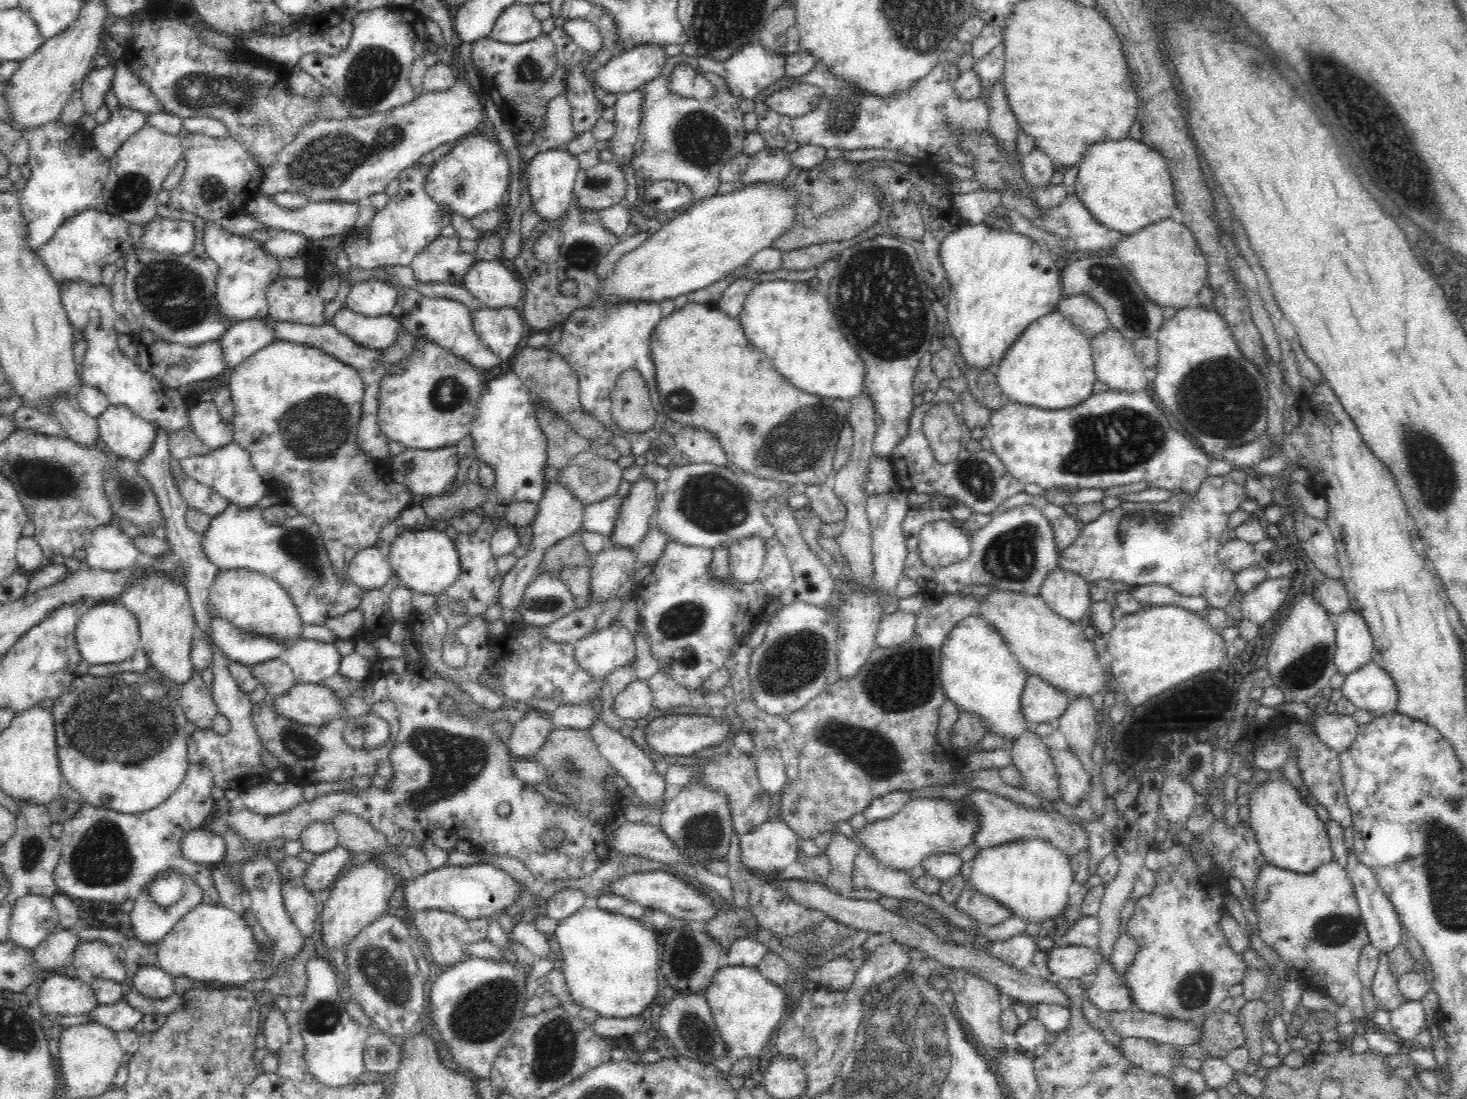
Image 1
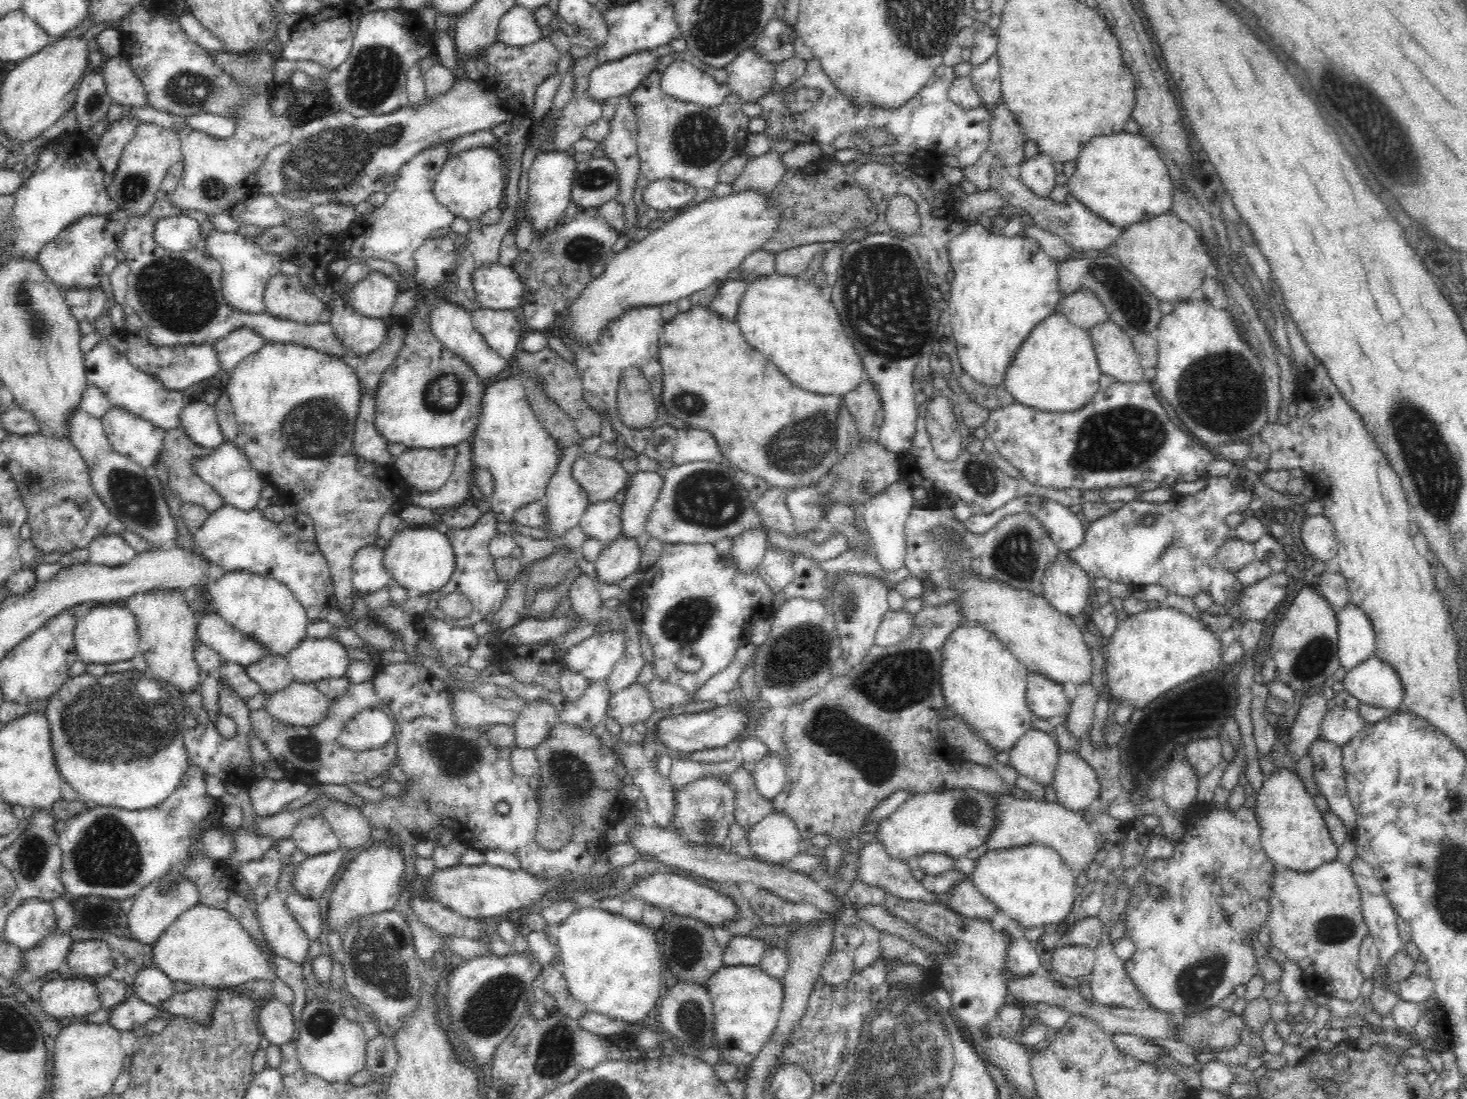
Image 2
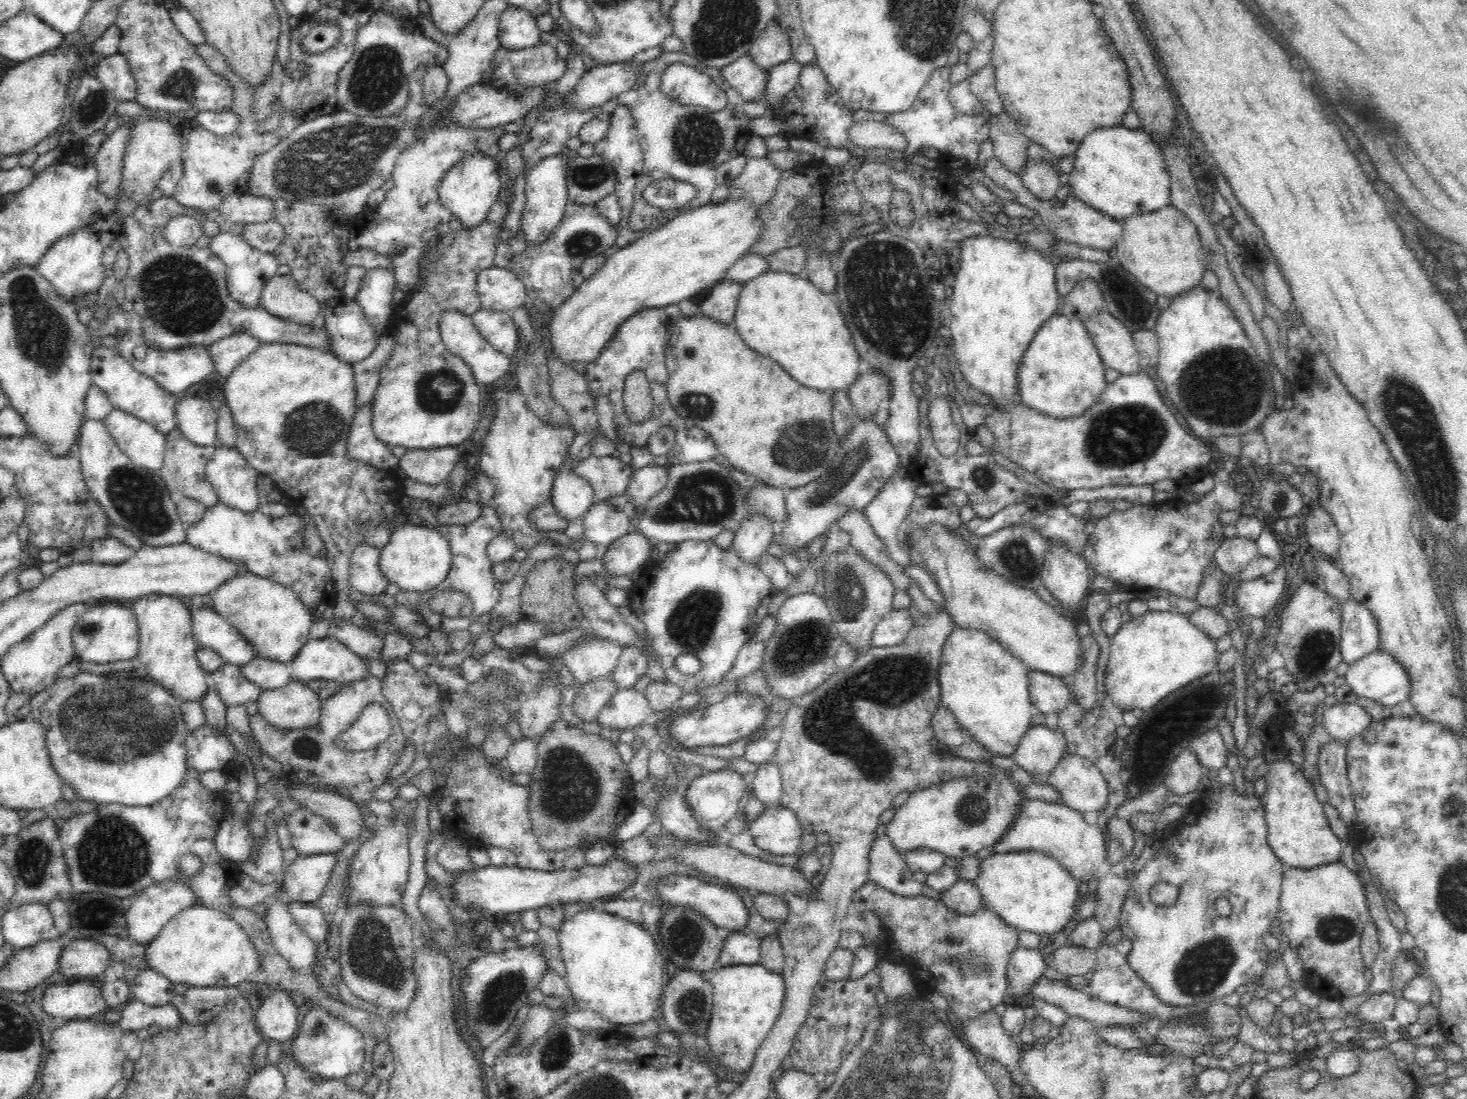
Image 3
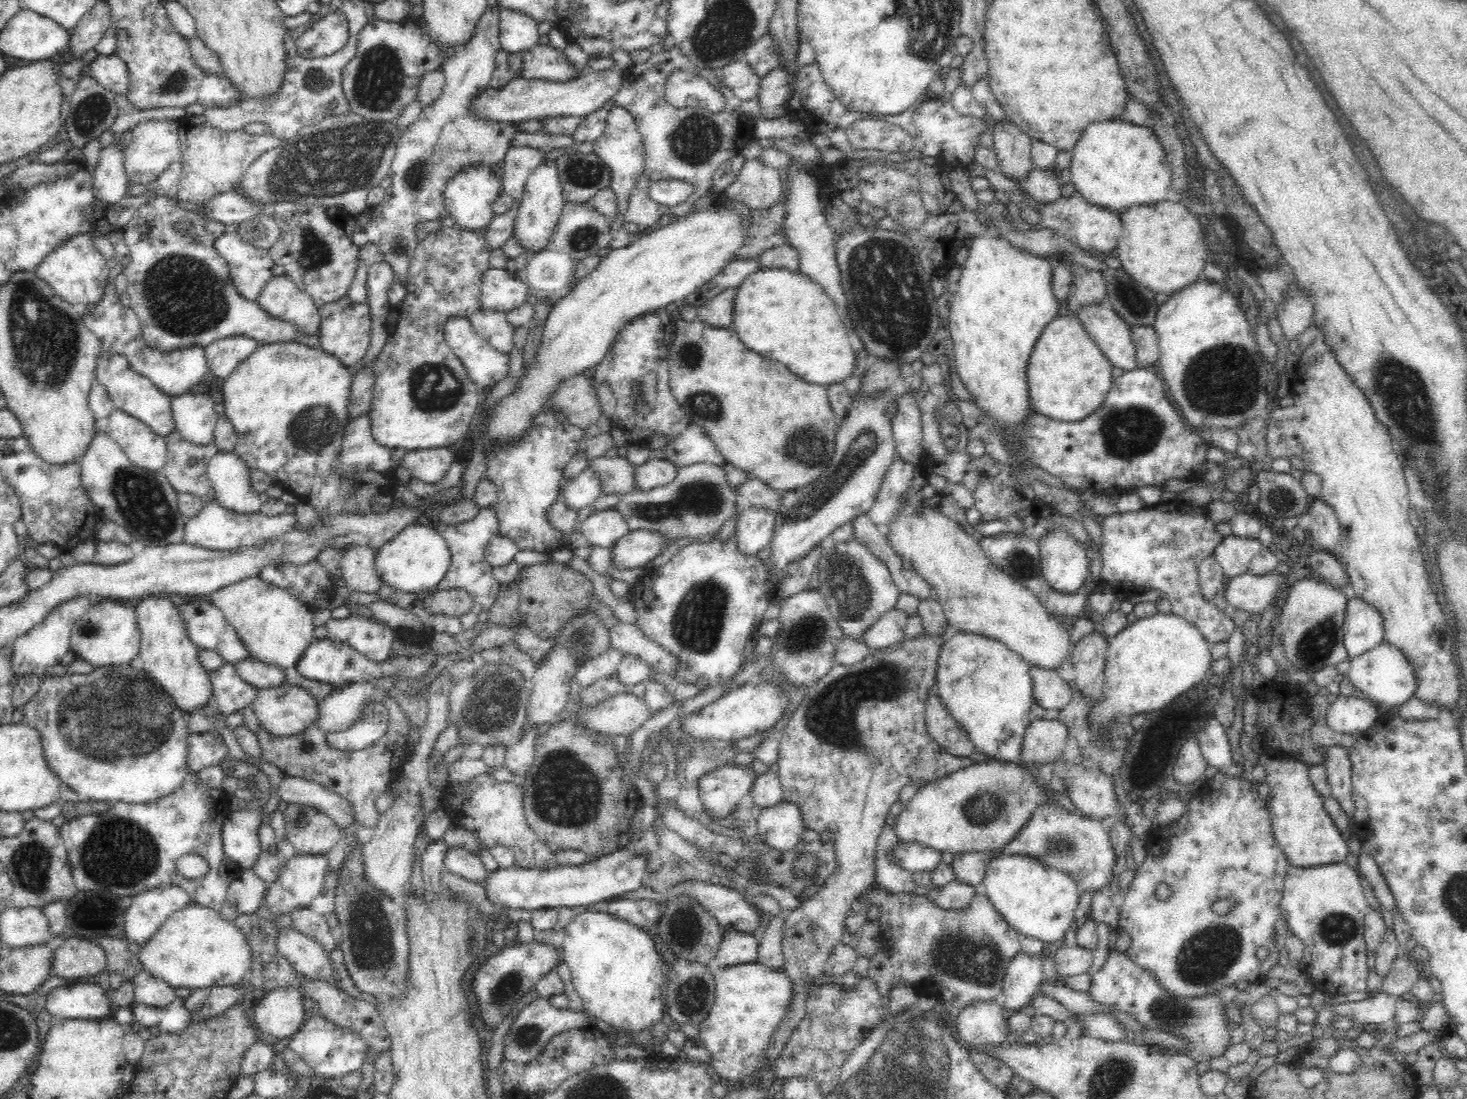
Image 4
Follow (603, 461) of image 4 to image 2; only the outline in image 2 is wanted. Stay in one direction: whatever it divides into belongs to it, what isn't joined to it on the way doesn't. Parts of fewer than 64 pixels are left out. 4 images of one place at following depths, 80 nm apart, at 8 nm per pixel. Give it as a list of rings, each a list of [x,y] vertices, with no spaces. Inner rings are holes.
[[[581,452],[572,464],[572,480],[580,485],[580,489],[586,491],[589,503],[594,504],[614,498],[617,492],[620,492],[622,488],[627,486],[629,477],[624,472],[621,464],[616,462],[616,460],[600,457],[595,453]]]

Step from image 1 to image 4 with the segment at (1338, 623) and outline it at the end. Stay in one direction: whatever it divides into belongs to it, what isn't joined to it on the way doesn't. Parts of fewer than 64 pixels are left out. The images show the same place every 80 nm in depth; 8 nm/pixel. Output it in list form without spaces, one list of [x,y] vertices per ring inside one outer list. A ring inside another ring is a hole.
[[[1354,596],[1346,604],[1343,637],[1348,659],[1384,641],[1384,618],[1378,607]]]

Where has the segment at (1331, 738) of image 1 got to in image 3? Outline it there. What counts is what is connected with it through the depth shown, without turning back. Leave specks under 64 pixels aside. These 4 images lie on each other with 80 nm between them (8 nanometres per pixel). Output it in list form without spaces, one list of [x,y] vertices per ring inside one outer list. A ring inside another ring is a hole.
[[[1356,701],[1352,702],[1338,702],[1332,704],[1332,706],[1325,706],[1322,715],[1322,724],[1332,738],[1338,741],[1347,742],[1353,736],[1362,734],[1370,724],[1372,724],[1372,718],[1368,713],[1368,710],[1364,706],[1360,706]]]

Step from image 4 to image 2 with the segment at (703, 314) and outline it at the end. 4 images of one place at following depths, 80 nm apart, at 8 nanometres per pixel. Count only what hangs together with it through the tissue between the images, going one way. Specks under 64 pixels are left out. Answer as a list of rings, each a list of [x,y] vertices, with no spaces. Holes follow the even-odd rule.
[[[744,279],[725,280],[720,285],[714,300],[709,304],[709,310],[723,319],[735,320],[740,301],[750,283]]]

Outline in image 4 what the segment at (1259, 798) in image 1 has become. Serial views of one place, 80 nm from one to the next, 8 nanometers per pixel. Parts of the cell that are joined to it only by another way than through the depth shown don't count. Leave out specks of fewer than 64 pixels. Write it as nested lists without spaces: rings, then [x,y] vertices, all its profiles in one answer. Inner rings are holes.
[[[1260,756],[1260,765],[1267,772],[1265,783],[1270,789],[1270,795],[1266,804],[1272,814],[1276,839],[1284,849],[1290,865],[1310,868],[1346,862],[1349,843],[1336,827],[1326,811],[1322,796],[1310,781],[1308,765],[1295,758],[1284,760],[1270,756]]]

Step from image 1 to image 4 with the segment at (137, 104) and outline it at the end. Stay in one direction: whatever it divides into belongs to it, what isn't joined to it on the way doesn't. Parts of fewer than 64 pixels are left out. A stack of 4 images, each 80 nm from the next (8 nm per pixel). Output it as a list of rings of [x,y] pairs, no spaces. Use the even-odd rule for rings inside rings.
[[[98,54],[94,60],[87,62],[88,76],[100,86],[115,94],[126,94],[129,81],[126,63],[116,54]]]

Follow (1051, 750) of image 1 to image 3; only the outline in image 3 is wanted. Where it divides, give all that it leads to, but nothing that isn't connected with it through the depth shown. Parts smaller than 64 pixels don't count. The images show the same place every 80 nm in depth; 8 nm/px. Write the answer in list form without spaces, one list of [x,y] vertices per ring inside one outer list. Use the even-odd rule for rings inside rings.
[[[1068,753],[1048,776],[1048,784],[1057,790],[1060,802],[1070,809],[1100,814],[1107,808],[1108,781],[1092,761]]]

